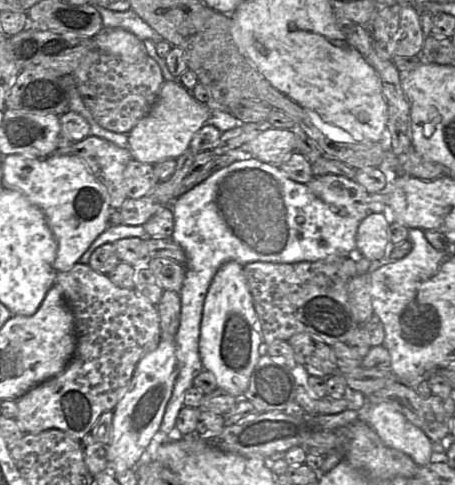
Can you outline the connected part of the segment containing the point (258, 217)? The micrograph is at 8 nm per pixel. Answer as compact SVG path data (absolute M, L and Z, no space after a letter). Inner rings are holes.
M256 158L236 161L177 197L172 203L174 230L172 239L185 251L185 277L179 292L181 313L175 337L178 375L166 405L159 435L170 437L176 431L176 419L184 407L184 396L193 379L204 369L199 355L199 336L203 306L210 283L224 263L235 261L242 266L251 262L297 263L315 262L328 258L353 256L356 252L356 233L360 221L347 215L346 209L333 207L311 192L306 184L289 179L278 166Z

